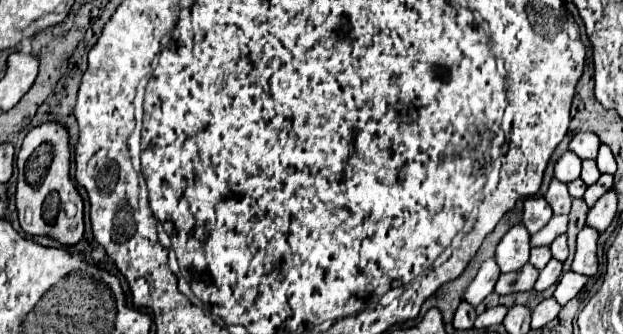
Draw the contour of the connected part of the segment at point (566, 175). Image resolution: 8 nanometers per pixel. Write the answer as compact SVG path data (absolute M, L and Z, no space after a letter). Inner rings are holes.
M566 152L554 166L554 178L562 180L562 182L572 182L580 176L580 170L582 170L582 158L574 152Z

